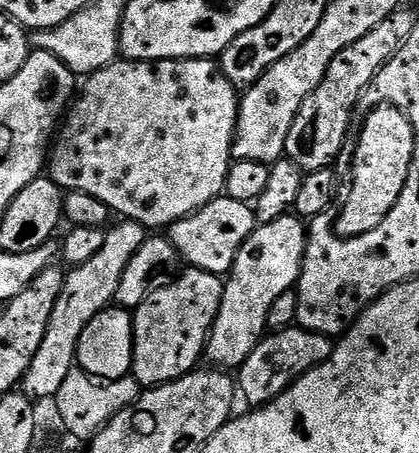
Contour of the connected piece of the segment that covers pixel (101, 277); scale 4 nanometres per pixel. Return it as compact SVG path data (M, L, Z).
M126 219L118 223L120 225L112 224L104 232L101 249L88 262L66 270L61 295L57 295L57 307L53 307L53 315L49 319L49 331L45 331L45 339L41 339L41 347L37 355L33 355L33 363L21 382L22 392L28 397L54 398L65 375L76 368L75 352L81 331L89 327L89 319L93 319L115 301L121 275L125 275L125 267L129 267L129 259L133 259L135 252L147 242L149 233L142 225Z

